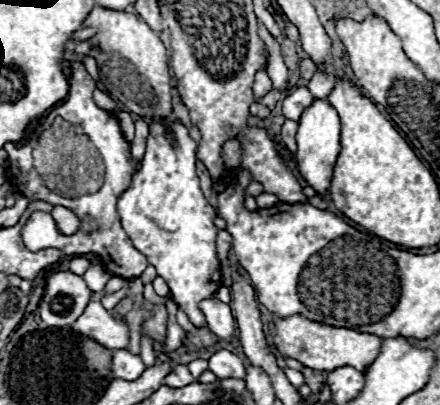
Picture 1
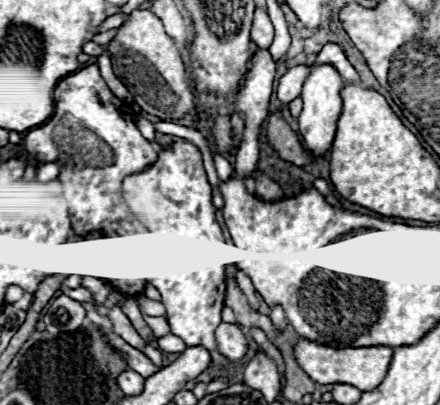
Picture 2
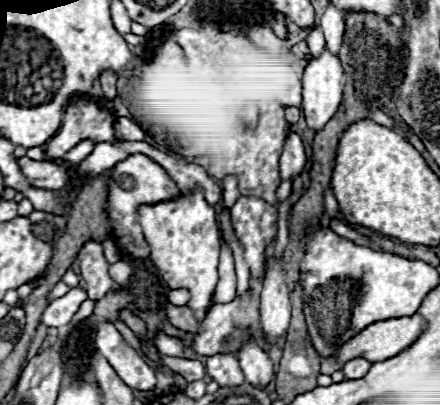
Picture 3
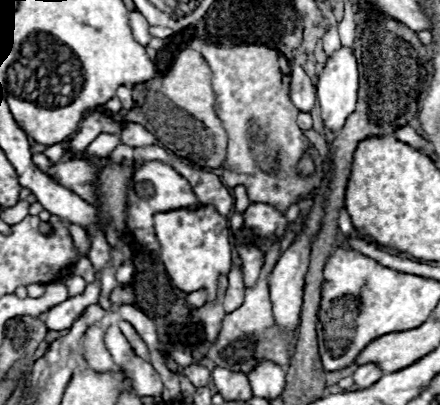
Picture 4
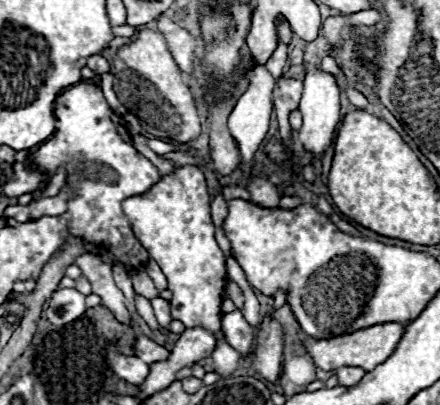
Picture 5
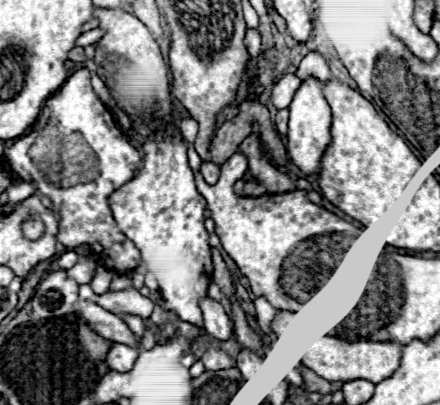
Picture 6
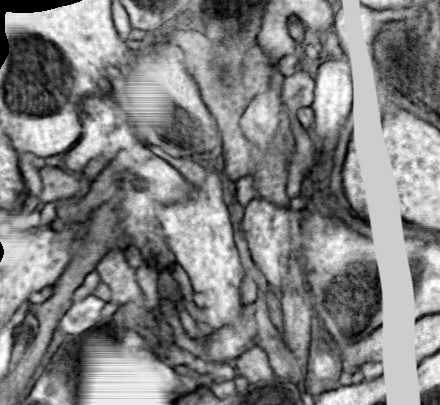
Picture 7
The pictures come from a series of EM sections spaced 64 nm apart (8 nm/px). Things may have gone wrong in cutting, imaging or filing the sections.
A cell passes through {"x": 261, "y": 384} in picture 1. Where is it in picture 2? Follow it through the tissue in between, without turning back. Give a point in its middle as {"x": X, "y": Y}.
{"x": 261, "y": 373}

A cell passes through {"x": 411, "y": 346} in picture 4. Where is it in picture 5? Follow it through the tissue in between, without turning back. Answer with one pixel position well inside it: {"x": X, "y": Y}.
{"x": 367, "y": 348}

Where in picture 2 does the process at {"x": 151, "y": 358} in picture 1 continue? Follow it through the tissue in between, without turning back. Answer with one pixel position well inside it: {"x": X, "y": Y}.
{"x": 121, "y": 325}

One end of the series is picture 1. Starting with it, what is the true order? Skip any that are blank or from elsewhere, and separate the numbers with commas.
1, 6, 2, 5, 7, 3, 4

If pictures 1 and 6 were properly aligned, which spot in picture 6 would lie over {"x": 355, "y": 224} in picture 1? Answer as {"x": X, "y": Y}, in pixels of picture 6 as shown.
{"x": 346, "y": 216}

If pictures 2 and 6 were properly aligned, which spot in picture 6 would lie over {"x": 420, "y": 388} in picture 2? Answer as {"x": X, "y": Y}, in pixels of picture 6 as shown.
{"x": 435, "y": 378}

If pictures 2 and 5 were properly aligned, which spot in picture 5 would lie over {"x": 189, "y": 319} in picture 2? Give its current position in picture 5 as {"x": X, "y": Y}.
{"x": 191, "y": 302}

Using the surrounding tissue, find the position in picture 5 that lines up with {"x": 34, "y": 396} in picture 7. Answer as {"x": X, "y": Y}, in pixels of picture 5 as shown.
{"x": 19, "y": 387}

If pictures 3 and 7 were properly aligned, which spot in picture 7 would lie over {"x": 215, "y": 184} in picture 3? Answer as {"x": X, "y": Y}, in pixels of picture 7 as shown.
{"x": 230, "y": 186}

